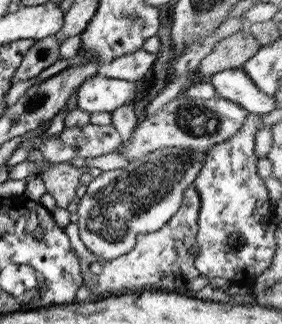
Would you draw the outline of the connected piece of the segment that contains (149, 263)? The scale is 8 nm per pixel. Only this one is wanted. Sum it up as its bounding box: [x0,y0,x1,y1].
[62,186,200,296]

